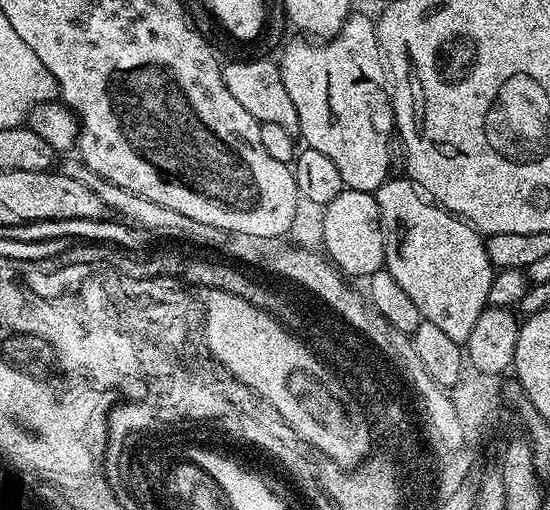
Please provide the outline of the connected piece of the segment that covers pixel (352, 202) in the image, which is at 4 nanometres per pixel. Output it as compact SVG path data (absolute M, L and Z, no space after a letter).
M343 189L324 206L324 236L321 243L327 258L352 280L366 280L373 272L384 269L385 243L383 221L372 192Z

